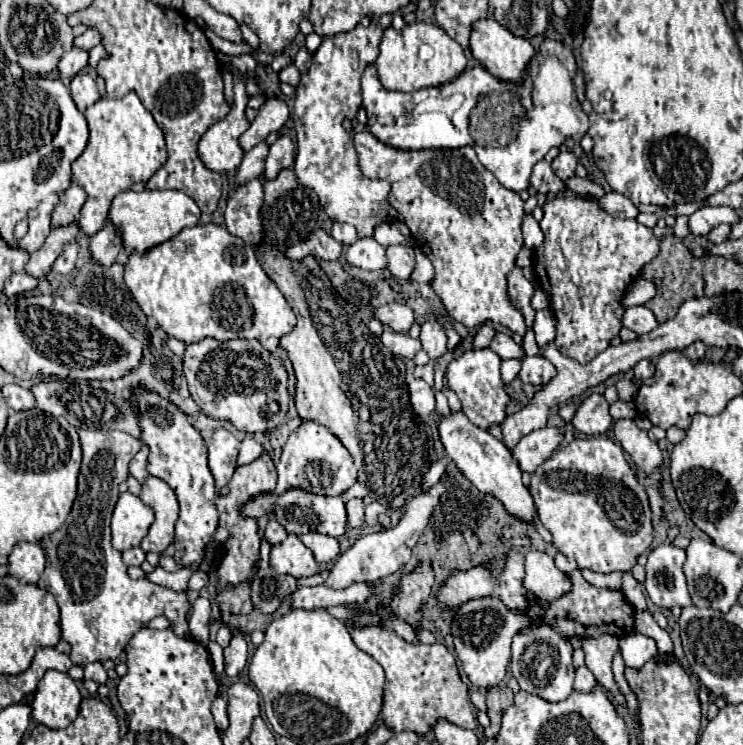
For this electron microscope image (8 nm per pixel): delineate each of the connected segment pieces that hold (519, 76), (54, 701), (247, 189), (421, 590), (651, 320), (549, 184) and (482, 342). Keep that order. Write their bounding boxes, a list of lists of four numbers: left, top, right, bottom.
[[471,18,535,84],[31,670,81,728],[225,178,263,246],[387,562,433,630],[623,306,659,334],[531,160,565,194],[473,326,497,348]]

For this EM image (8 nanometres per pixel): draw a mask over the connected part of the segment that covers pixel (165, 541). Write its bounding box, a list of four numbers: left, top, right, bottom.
[139,476,179,552]

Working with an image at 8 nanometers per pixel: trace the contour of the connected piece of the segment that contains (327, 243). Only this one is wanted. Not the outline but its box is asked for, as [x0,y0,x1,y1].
[287,230,343,260]

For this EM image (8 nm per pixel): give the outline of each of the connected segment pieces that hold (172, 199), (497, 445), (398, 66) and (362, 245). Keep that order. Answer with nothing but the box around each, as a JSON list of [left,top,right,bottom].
[[109,190,201,252],[439,412,537,526],[375,22,467,92],[347,238,387,270]]

